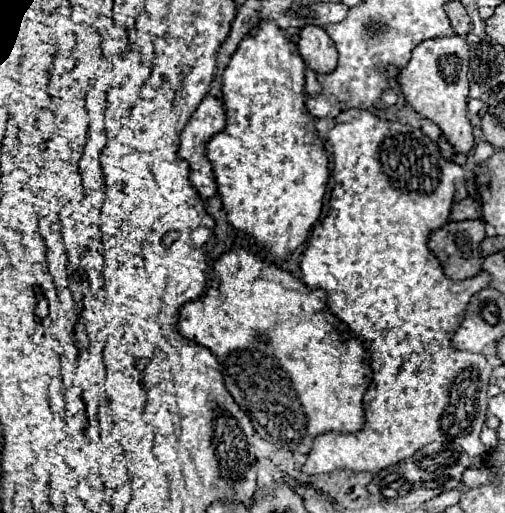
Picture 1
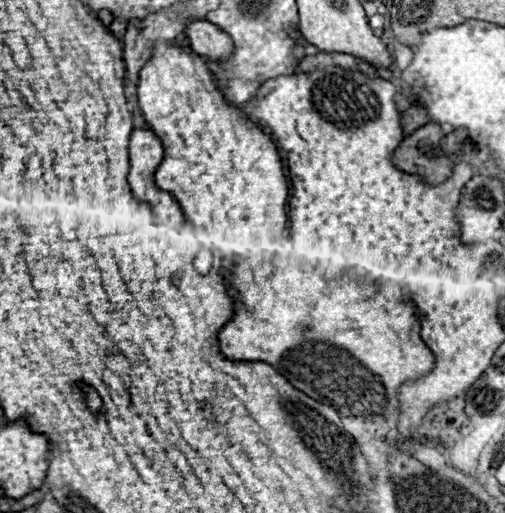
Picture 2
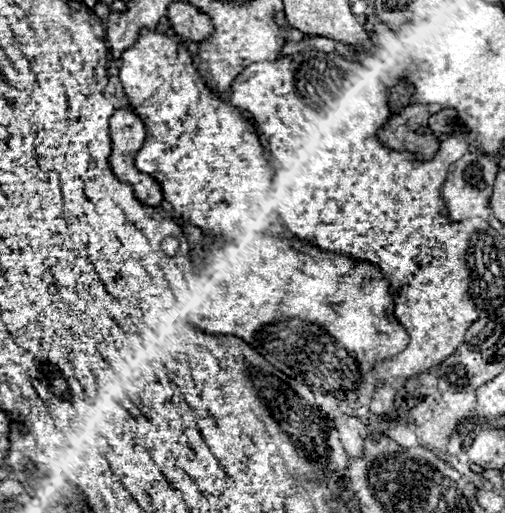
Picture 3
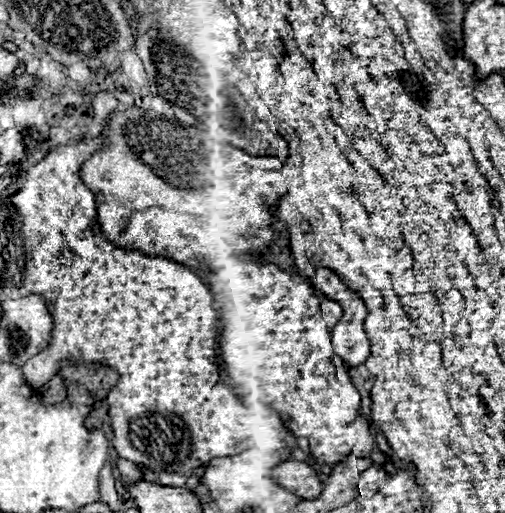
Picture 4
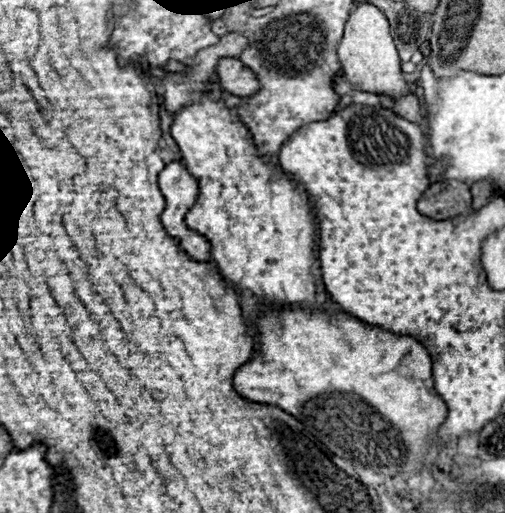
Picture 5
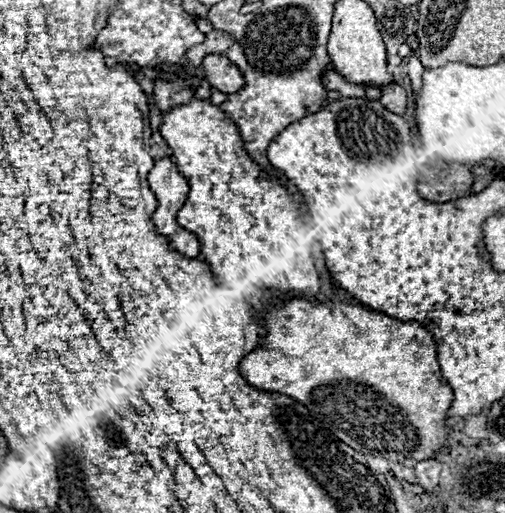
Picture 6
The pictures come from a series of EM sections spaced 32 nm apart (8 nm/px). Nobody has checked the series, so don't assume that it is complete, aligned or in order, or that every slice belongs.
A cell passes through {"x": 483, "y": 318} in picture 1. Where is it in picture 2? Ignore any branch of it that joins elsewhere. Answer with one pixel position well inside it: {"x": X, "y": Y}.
{"x": 482, "y": 208}

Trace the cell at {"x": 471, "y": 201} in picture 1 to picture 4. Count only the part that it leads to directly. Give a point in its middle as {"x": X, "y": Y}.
{"x": 98, "y": 414}

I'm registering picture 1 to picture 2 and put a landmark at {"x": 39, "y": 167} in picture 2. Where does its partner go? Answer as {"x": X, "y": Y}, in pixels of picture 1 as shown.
{"x": 107, "y": 84}

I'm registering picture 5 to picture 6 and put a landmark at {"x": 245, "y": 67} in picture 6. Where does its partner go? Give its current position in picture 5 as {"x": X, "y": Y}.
{"x": 257, "y": 70}

